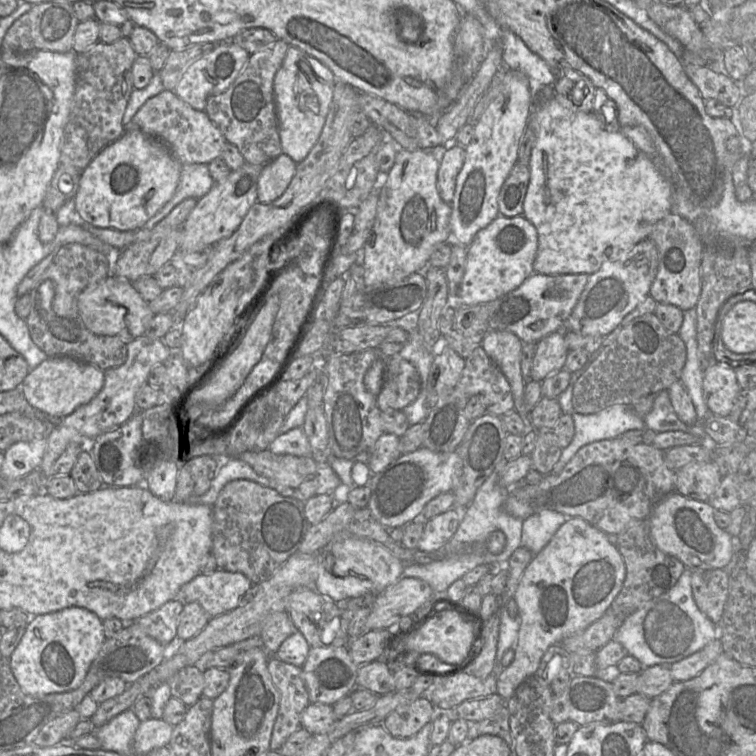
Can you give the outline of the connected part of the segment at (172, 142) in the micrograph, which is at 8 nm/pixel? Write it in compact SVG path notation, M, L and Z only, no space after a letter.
M163 90L148 99L134 115L129 126L165 142L182 165L206 164L221 157L226 139L204 110L196 110L180 99L174 91Z

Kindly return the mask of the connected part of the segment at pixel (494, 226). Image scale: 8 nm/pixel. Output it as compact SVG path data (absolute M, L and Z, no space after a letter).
M499 214L476 233L467 247L465 272L454 303L465 306L485 304L516 289L534 273L537 247L538 234L529 220L523 215L505 217Z

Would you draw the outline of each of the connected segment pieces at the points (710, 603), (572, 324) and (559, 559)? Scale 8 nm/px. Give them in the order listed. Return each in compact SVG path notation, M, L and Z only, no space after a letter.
M693 569L691 587L700 609L719 626L729 595L729 574L724 569Z
M644 239L625 255L617 260L607 261L601 268L589 275L588 282L580 295L571 315L567 319L563 331L572 331L582 335L601 335L605 338L613 331L622 319L649 295L651 284L656 276L658 267L658 254L654 243Z
M568 518L527 565L513 597L518 605L520 622L518 638L512 646L515 657L497 678L496 693L504 700L512 697L524 680L534 676L550 646L559 644L564 638L586 629L601 618L619 594L626 576L626 567L614 538L610 537L583 518Z

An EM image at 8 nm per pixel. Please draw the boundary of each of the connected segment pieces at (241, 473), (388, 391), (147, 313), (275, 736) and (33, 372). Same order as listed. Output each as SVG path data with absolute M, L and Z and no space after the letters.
M238 457L225 458L211 481L209 490L201 496L189 497L185 502L188 504L202 504L213 506L222 488L233 480L244 479L256 482L264 487L269 487L270 482L266 477L256 471Z
M385 356L385 381L377 395L380 411L402 410L411 404L421 391L421 382L416 368L407 360Z
M108 276L88 286L78 296L77 307L86 328L96 335L117 336L126 344L146 333L154 313L132 282Z
M269 656L267 667L280 693L279 710L270 740L270 750L278 751L288 737L301 728L301 713L311 703L302 667L283 662L275 656Z
M48 357L29 371L21 383L21 390L29 404L46 416L63 418L100 392L104 385L104 371L73 357Z

